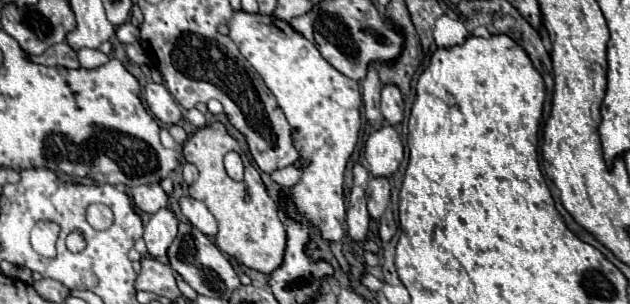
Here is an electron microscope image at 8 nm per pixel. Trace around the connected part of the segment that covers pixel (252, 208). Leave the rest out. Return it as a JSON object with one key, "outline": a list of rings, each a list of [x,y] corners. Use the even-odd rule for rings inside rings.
{"outline":[[[214,122],[196,130],[194,136],[184,144],[184,158],[192,162],[200,172],[200,178],[190,186],[190,196],[194,196],[196,200],[202,200],[208,206],[208,210],[214,214],[218,222],[218,234],[216,234],[218,248],[252,270],[258,270],[264,274],[270,274],[272,270],[276,270],[282,262],[282,254],[286,246],[286,230],[278,218],[278,206],[266,194],[258,168],[250,164],[240,144],[228,134],[224,124]],[[230,150],[236,150],[242,154],[242,160],[244,160],[242,182],[234,182],[224,170],[224,154]]]}

